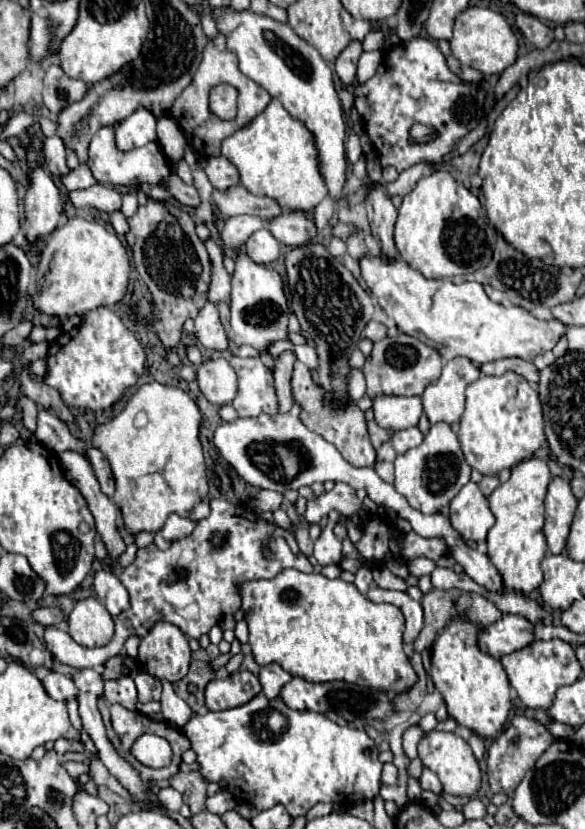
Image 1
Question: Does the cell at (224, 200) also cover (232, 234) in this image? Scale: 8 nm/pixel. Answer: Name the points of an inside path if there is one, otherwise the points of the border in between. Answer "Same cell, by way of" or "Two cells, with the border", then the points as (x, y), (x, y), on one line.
Two cells, with the border (223, 219), (234, 217), (237, 215), (247, 214), (261, 217), (262, 220), (268, 222)

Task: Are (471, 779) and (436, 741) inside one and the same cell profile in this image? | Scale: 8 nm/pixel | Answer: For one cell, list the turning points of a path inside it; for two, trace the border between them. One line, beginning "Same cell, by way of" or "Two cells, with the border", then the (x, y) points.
Same cell, by way of (475, 775), (465, 767), (444, 739)

